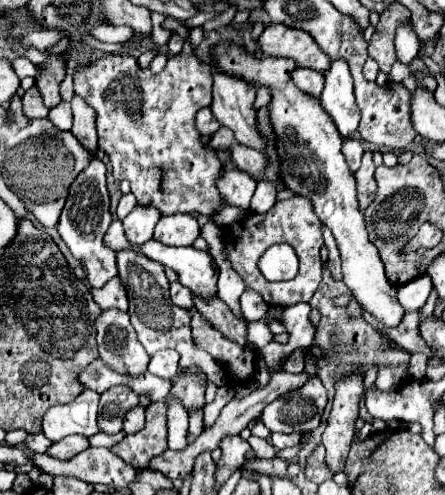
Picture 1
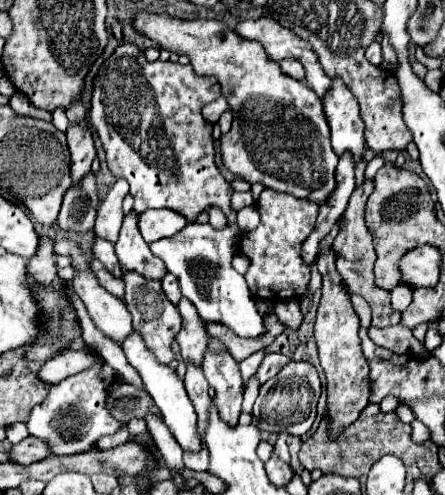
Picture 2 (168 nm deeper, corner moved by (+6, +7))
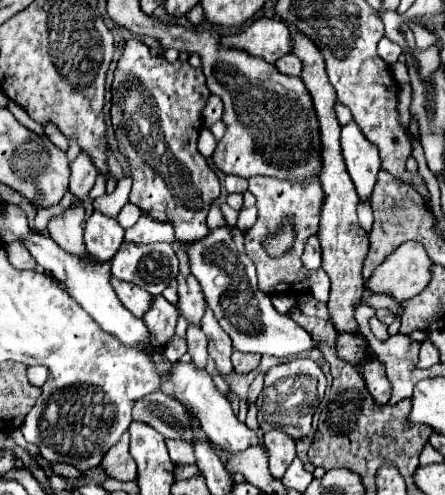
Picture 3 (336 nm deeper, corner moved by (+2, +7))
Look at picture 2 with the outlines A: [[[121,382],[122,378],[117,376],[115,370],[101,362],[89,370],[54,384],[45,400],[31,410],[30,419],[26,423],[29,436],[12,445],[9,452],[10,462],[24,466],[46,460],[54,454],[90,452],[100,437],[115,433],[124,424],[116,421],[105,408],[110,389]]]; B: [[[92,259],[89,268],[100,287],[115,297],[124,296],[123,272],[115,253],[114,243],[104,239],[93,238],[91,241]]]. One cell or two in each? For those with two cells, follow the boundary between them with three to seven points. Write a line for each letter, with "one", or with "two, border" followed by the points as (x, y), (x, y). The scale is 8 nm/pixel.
A: two, border (29, 436), (37, 436), (44, 440), (54, 453)
B: two, border (92, 258), (95, 257), (121, 280)

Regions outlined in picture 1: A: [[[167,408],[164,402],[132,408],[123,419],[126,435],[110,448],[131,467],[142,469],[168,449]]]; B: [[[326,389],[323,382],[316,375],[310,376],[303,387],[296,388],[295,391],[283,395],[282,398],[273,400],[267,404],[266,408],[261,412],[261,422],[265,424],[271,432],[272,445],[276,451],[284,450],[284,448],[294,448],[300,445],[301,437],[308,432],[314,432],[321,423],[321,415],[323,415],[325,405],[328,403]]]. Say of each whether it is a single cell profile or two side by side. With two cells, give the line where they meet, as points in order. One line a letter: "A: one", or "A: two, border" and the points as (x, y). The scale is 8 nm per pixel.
A: two, border (146, 407), (144, 425), (138, 431), (126, 434)
B: two, border (272, 433), (275, 431), (283, 433), (295, 431), (301, 435)

